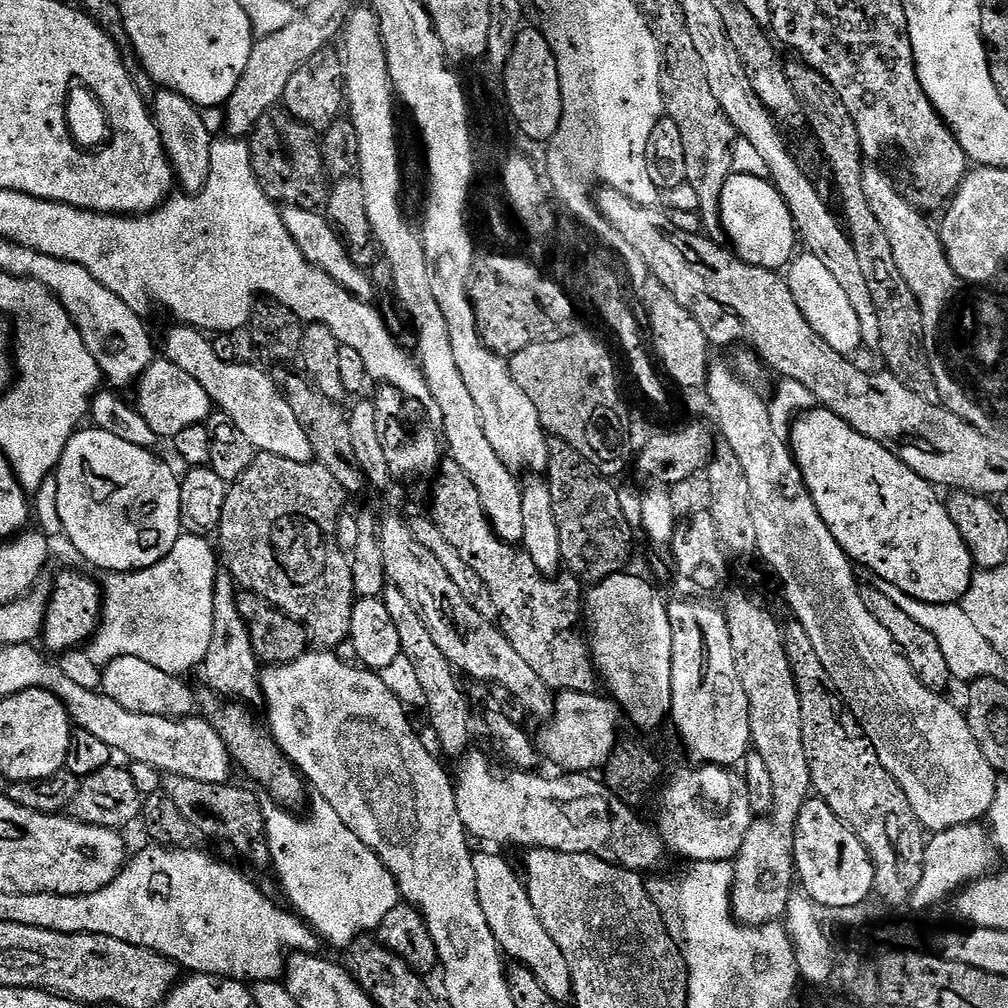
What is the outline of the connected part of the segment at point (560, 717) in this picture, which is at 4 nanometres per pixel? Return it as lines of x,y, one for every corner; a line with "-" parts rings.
561,692
555,697
552,725
538,736
538,748
545,761
553,760
557,769
568,774
588,774
592,767
607,757
616,740
616,714
618,708
611,699
603,700
600,694

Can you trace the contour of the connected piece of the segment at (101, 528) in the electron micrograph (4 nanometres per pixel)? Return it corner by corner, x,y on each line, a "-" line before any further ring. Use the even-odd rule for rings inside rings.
84,426
71,433
62,450
60,462
54,469
54,481
56,480
56,516
60,519
60,524
64,527
64,532
68,535
69,542
76,547
77,554
82,559
89,560
94,567
101,568
104,574
138,572
142,568
154,566
170,552
182,535
182,529
180,529
180,511
182,511
180,502
181,481
178,479
178,476
175,476
155,456
156,454
155,451
143,448
142,446
133,446
131,442
122,442
122,438
117,438
114,434
106,434
106,430
95,426

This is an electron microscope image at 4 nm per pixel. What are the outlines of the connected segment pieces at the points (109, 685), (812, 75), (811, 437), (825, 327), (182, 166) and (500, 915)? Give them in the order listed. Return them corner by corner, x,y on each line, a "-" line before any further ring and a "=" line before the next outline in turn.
114,658
103,665
100,674
100,688
122,710
130,710
134,714
150,714
151,716
170,716
187,718
194,712
194,692
183,684
180,676
166,674
166,670
158,670
158,666
150,666
150,662
142,662
142,658
=
790,62
784,64
784,73
794,90
798,94
798,102
804,107
806,124
812,127
812,132
816,135
816,140
820,143
820,148
826,155
832,156
828,164
832,167
832,172
836,175
836,184
844,192
854,193
861,187
862,169
860,170
860,160
862,153
859,148
859,140
856,137
856,129
852,127
848,113
840,104
836,91
826,82
824,76
818,74
809,64
803,62
=
823,406
809,408
803,414
795,417
790,429
790,451
796,458
796,465
800,467
801,474
804,475
804,485
808,487
808,492
812,496
812,501
822,522
826,522
830,534
836,539
838,546
842,546
842,550
847,554
849,560
855,562
859,567
861,564
862,567
869,568
877,581
885,580
893,586
898,586
902,594
923,603
954,604
963,601
974,575
972,555
970,550
966,550
966,542
962,542
962,534
958,534
958,526
954,526
954,522
950,522
950,514
944,508
944,500
936,497
937,489
933,485
927,484
921,476
914,474
914,470
910,470
910,466
902,463
897,456
890,454
890,450
886,450
878,442
858,434
858,430
854,430
845,420
838,418
838,414
834,414
829,408
=
805,250
793,255
786,268
786,281
788,292
794,298
806,322
810,322
814,334
821,336
836,352
852,354
856,347
861,347
858,314
854,312
841,283
818,262
818,258
=
167,90
157,91
157,96
150,100
152,121
160,135
160,143
164,147
164,155
172,168
172,175
177,185
181,184
183,191
195,194
208,181
210,168
210,146
214,139
213,133
208,133
204,125
201,109
192,104
182,94
=
492,852
473,855
472,869
476,879
476,894
486,916
486,922
500,951
505,957
513,956
517,965
523,966
532,972
542,990
552,996
557,1002
563,1001
571,991
568,963
562,950
550,938
550,934
538,918
530,898
528,889
518,877
512,873
512,868
500,856

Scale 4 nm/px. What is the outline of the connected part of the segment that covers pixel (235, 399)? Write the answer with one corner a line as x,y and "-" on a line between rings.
187,326
175,327
164,336
163,355
171,364
178,366
186,374
190,374
190,378
194,378
194,382
198,382
202,386
202,390
206,390
213,405
232,420
233,426
251,442
254,449
278,454
282,458
290,458
294,462
303,464
307,464
313,459
309,439
306,438
298,420
294,418
294,410
290,410
284,392
276,389
275,382
262,369
255,368
252,364
242,364
243,362
220,361
214,354
211,339
203,331

